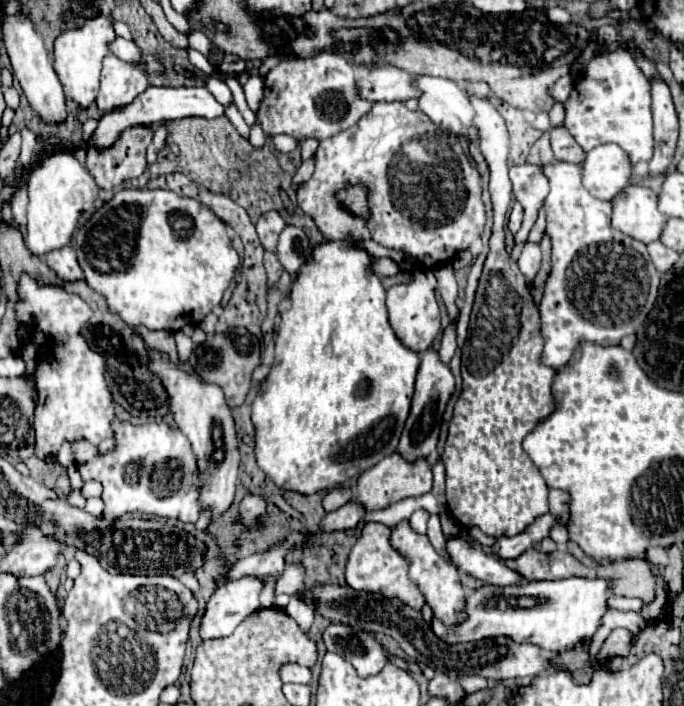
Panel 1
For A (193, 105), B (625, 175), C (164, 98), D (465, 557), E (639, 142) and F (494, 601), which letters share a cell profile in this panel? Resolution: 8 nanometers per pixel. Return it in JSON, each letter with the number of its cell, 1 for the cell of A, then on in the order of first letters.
{"A":1,"B":2,"C":1,"D":3,"E":4,"F":5}

